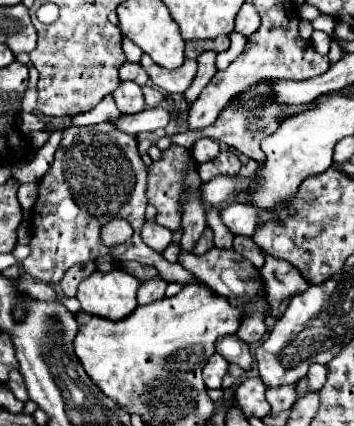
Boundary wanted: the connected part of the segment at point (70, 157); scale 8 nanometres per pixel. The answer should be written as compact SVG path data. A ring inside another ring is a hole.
M112 123L64 129L52 169L40 181L40 193L32 217L32 253L22 261L26 273L38 281L56 285L72 265L112 255L116 261L138 261L142 265L156 267L160 277L168 283L200 283L184 271L184 267L178 263L168 263L140 239L140 227L144 225L144 211L148 205L146 179L148 173L138 153L136 135L116 129ZM116 217L126 219L132 225L134 235L124 245L108 249L100 241L100 229Z

